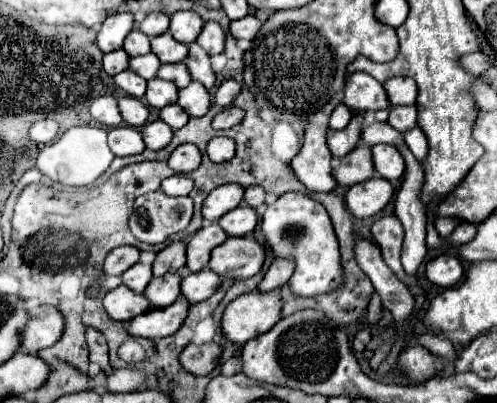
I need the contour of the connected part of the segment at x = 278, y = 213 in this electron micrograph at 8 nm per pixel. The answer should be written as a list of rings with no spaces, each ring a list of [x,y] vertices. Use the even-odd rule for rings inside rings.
[[[300,192],[282,194],[272,206],[266,208],[262,218],[262,234],[276,258],[292,258],[296,270],[290,278],[290,290],[296,296],[310,298],[334,292],[342,286],[342,262],[336,232],[324,206]]]

